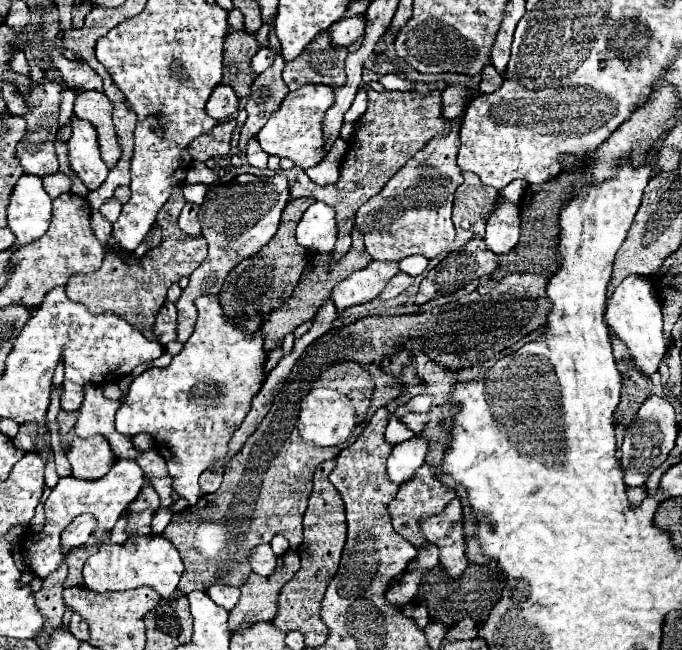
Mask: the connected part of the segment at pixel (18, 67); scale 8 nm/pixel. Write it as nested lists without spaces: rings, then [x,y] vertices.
[[[14,48],[12,52],[10,52],[10,60],[6,62],[8,64],[8,68],[12,70],[12,72],[18,72],[18,74],[30,74],[30,66],[28,66],[28,62],[26,62],[26,58],[24,58],[24,52],[22,50],[18,50],[18,48]]]

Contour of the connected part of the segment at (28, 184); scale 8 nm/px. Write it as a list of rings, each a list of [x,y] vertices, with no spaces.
[[[30,174],[20,176],[6,210],[8,228],[16,236],[16,242],[12,248],[8,248],[8,252],[16,252],[24,244],[32,244],[48,230],[50,206],[52,200],[44,192],[42,180]]]

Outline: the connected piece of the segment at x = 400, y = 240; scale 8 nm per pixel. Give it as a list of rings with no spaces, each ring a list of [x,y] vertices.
[[[456,118],[450,122],[448,132],[428,140],[428,144],[356,212],[356,228],[364,234],[366,251],[373,260],[400,262],[416,254],[432,260],[454,242],[456,230],[450,214],[454,192],[462,184],[462,170],[456,164],[460,124],[462,118]]]

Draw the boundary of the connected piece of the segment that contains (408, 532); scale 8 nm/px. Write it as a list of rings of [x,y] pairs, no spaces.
[[[428,464],[420,466],[414,474],[414,478],[406,484],[400,486],[396,498],[388,504],[388,512],[390,512],[390,518],[392,518],[392,524],[394,524],[394,530],[398,534],[402,534],[408,542],[412,542],[416,546],[416,550],[420,552],[420,548],[424,548],[426,540],[424,540],[424,534],[420,532],[420,522],[430,518],[430,516],[436,516],[440,514],[448,504],[450,500],[454,498],[454,490],[444,486],[438,478],[434,478],[432,470]]]

